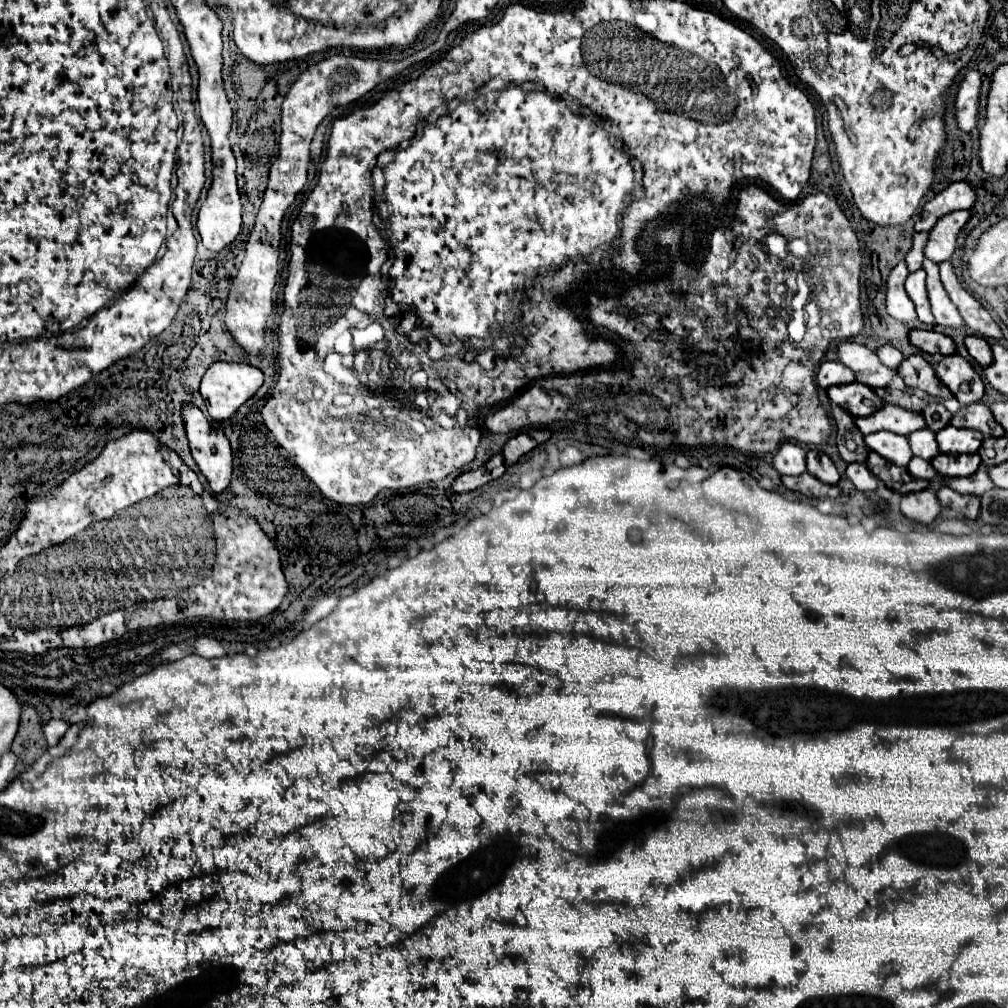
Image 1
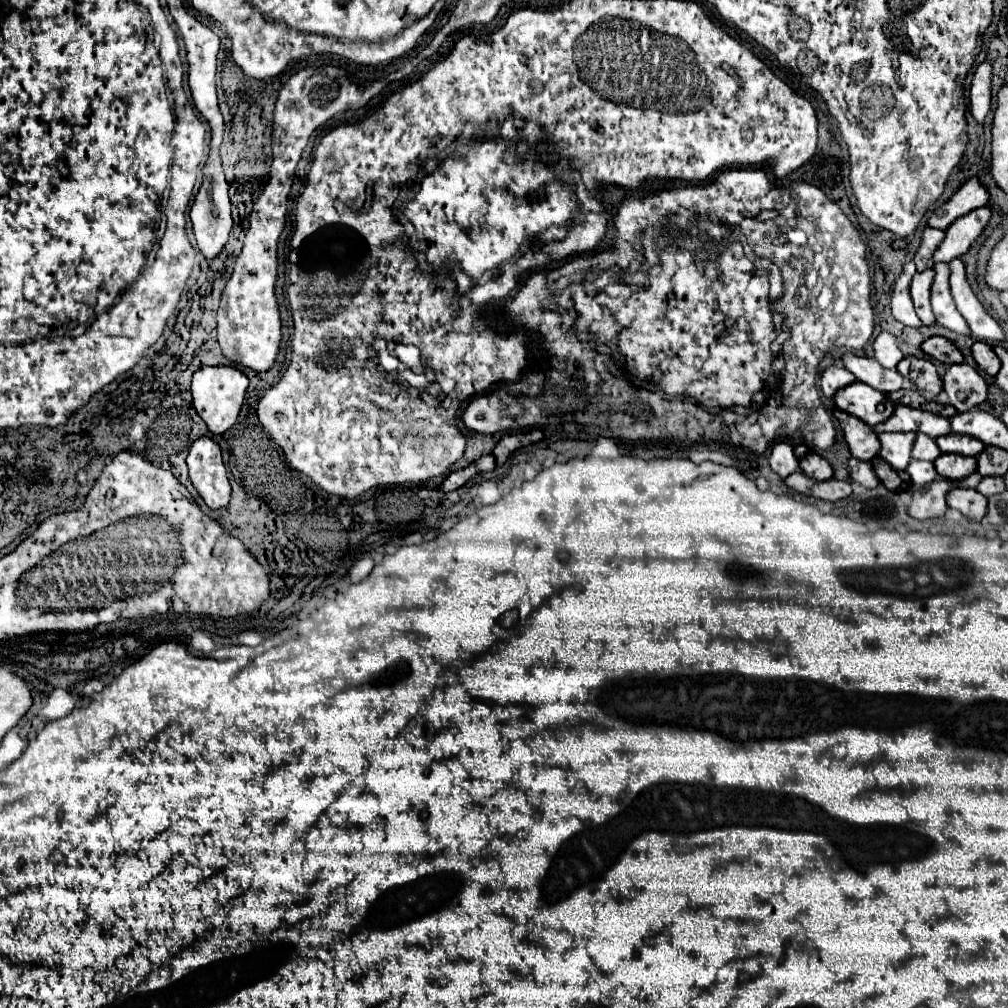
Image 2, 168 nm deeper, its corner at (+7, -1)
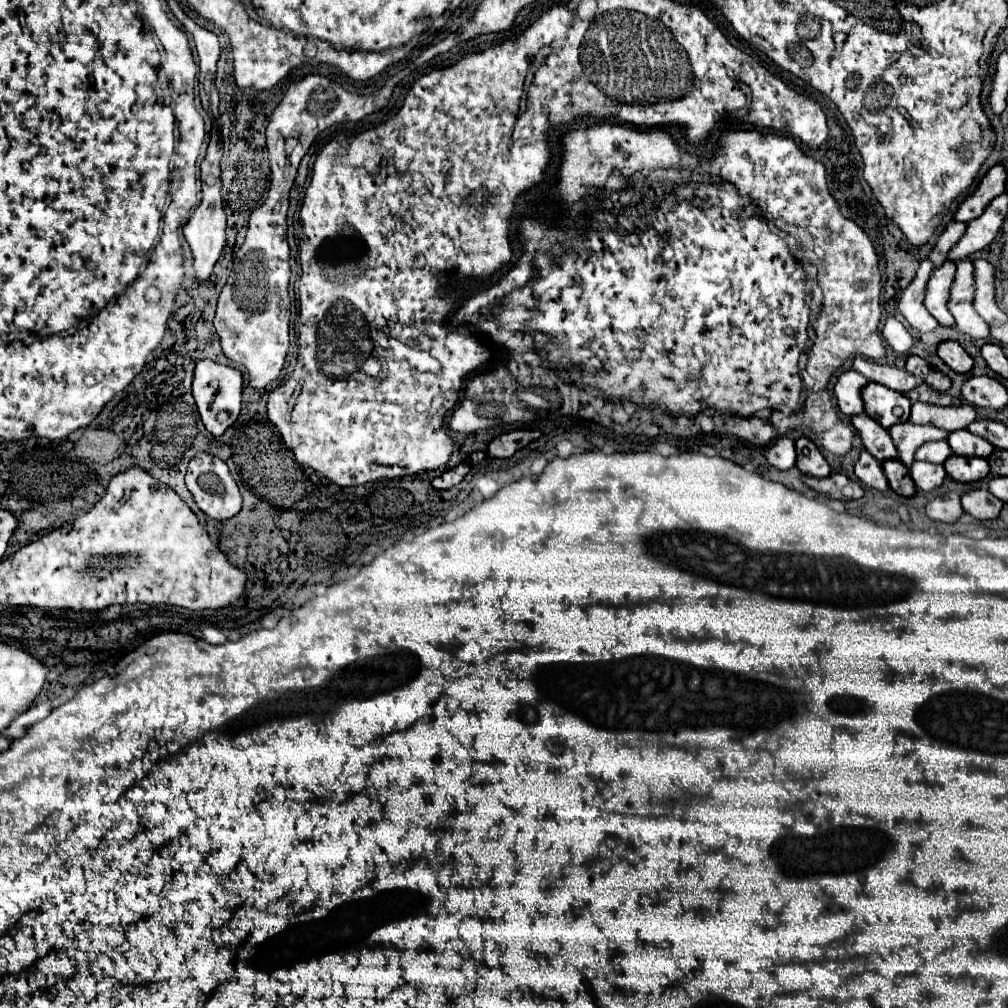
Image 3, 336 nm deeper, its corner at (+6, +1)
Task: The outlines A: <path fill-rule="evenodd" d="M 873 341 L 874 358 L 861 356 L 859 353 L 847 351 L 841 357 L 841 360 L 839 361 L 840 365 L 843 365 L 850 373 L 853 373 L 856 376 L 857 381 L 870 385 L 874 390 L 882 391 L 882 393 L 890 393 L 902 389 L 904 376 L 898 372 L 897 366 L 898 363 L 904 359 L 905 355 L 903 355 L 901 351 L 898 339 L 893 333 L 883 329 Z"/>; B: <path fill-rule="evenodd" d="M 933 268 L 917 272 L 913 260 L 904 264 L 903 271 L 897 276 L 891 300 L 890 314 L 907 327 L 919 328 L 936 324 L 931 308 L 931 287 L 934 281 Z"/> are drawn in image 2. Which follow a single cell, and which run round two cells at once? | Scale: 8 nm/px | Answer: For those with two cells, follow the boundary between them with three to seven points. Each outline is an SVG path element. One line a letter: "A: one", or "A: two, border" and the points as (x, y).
A: two, border (874, 358), (885, 368), (896, 369)
B: two, border (916, 271), (911, 278), (909, 292), (915, 313), (923, 324)

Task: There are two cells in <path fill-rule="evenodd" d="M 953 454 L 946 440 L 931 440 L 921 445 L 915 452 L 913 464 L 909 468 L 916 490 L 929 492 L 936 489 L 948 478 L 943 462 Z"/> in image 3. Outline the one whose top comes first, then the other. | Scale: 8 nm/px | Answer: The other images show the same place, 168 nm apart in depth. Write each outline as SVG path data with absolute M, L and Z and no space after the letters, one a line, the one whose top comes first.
M931 440L921 445L915 452L914 460L943 464L953 454L946 440Z
M914 460L909 468L916 490L929 492L936 489L948 478L942 464Z

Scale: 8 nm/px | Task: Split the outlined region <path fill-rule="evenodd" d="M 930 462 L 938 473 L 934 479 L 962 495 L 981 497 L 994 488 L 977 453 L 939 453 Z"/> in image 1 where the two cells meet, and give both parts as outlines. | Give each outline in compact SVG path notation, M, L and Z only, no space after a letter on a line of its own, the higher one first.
M939 453L930 462L938 474L949 478L971 476L982 465L980 456L977 453Z
M982 465L979 470L971 476L949 478L941 474L934 476L937 481L942 481L944 486L953 489L953 491L961 493L962 495L979 496L994 488L993 482L989 479L986 468Z

